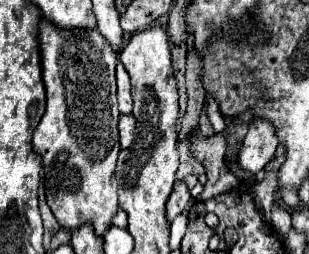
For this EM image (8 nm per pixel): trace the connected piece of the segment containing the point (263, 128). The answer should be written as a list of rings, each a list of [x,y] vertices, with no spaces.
[[[254,118],[240,148],[240,156],[238,156],[240,168],[256,174],[274,156],[276,146],[278,146],[278,138],[274,126],[266,118],[260,120]]]

